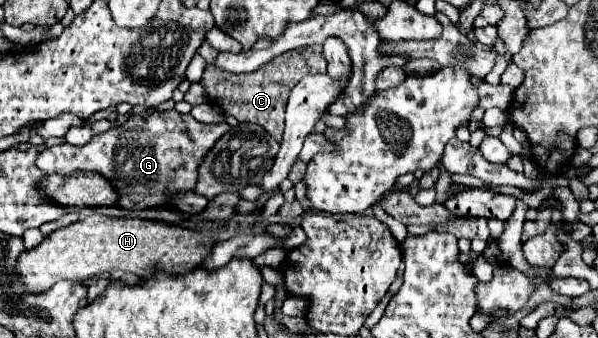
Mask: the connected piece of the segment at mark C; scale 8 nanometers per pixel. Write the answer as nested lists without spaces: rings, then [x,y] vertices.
[[[315,45],[315,47],[291,49],[283,55],[277,55],[267,65],[263,65],[251,73],[229,73],[229,71],[219,69],[217,65],[207,65],[201,85],[205,87],[211,103],[221,107],[225,115],[233,115],[239,121],[257,123],[275,141],[281,143],[283,127],[285,127],[285,107],[287,107],[287,99],[289,99],[293,85],[297,85],[299,79],[305,75],[325,73],[325,71],[327,71],[325,55],[323,55],[321,47]]]

